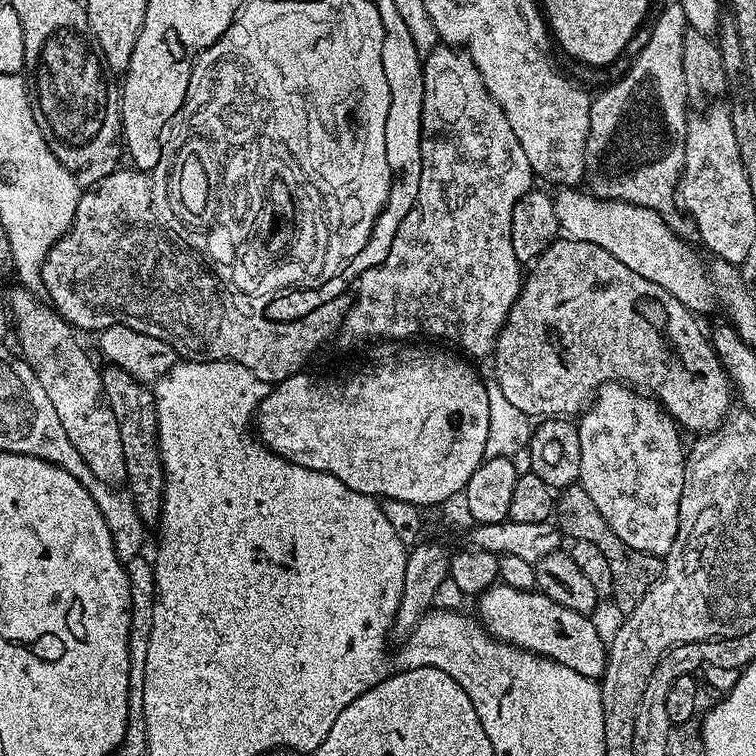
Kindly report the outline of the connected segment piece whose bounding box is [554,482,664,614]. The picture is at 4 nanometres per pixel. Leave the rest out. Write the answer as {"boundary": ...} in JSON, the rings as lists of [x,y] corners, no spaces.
{"boundary":[[[575,482],[563,489],[557,497],[554,506],[554,520],[557,528],[569,541],[590,542],[593,546],[598,546],[602,554],[606,557],[606,563],[610,565],[610,582],[612,583],[611,603],[616,603],[616,608],[620,614],[627,614],[642,602],[642,598],[660,580],[660,575],[664,572],[664,561],[659,556],[634,550],[634,546],[626,546],[614,530],[610,530],[610,522],[602,518],[598,506],[594,506],[590,494],[588,494],[580,483]]]}

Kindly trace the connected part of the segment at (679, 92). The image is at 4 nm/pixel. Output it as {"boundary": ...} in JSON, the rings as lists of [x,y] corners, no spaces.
{"boundary":[[[672,2],[669,8],[664,8],[660,12],[660,17],[652,24],[652,33],[648,36],[648,41],[644,44],[644,49],[636,56],[636,61],[628,68],[628,73],[621,78],[617,84],[612,84],[599,97],[593,99],[590,106],[590,134],[588,135],[588,146],[586,148],[587,160],[584,163],[586,173],[586,188],[591,195],[598,200],[621,200],[622,202],[630,202],[638,206],[646,206],[650,210],[654,210],[665,222],[667,222],[673,230],[680,230],[684,220],[686,224],[686,216],[678,207],[678,189],[680,187],[680,173],[684,170],[684,155],[686,154],[686,134],[688,133],[688,117],[690,115],[690,105],[686,90],[685,71],[682,64],[682,48],[683,35],[688,30],[688,19],[682,10],[682,6],[678,2]]]}

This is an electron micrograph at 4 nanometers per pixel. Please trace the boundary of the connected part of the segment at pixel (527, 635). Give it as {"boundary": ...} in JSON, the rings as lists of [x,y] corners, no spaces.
{"boundary":[[[503,582],[485,589],[477,603],[480,622],[497,640],[562,662],[583,677],[603,677],[608,663],[607,643],[589,615],[570,610],[538,590],[520,591]]]}

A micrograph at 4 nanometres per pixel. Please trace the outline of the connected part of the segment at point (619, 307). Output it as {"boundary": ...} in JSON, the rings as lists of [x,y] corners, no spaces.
{"boundary":[[[557,238],[553,241],[551,245],[537,259],[534,261],[534,269],[532,273],[527,273],[526,279],[521,283],[520,285],[520,293],[518,294],[518,298],[514,302],[514,306],[510,310],[510,314],[506,318],[506,322],[502,326],[502,330],[500,331],[500,336],[496,340],[496,347],[494,349],[494,368],[510,368],[508,372],[512,372],[512,370],[518,370],[518,380],[509,380],[508,378],[505,378],[504,376],[501,376],[499,379],[496,380],[496,382],[492,382],[488,384],[488,397],[490,398],[490,434],[486,434],[486,450],[484,451],[485,457],[490,456],[507,456],[509,458],[516,458],[527,449],[527,446],[529,444],[529,440],[532,436],[533,431],[533,421],[529,418],[529,416],[526,414],[526,411],[528,408],[524,408],[524,400],[532,400],[532,418],[536,418],[536,382],[550,382],[550,380],[542,380],[540,376],[552,376],[552,384],[548,386],[550,390],[546,392],[546,408],[548,408],[548,417],[568,417],[572,418],[575,417],[577,414],[583,413],[585,409],[587,409],[588,405],[592,403],[592,399],[595,398],[596,393],[599,392],[602,387],[607,385],[609,382],[623,382],[629,386],[635,386],[637,389],[640,390],[647,390],[659,403],[662,405],[665,412],[668,413],[669,416],[672,417],[673,420],[676,421],[677,425],[685,433],[692,432],[691,434],[707,434],[709,432],[713,432],[714,429],[716,429],[717,426],[724,421],[724,417],[729,415],[730,409],[733,407],[734,404],[734,392],[733,389],[730,387],[730,381],[724,371],[724,367],[720,364],[720,361],[716,359],[716,351],[714,351],[713,348],[710,347],[710,340],[709,337],[706,335],[706,332],[703,332],[702,329],[700,329],[700,324],[697,319],[697,317],[694,315],[693,312],[691,312],[690,309],[688,309],[686,306],[682,306],[682,302],[678,302],[678,298],[674,298],[674,294],[670,294],[666,290],[662,290],[662,286],[654,286],[654,282],[649,282],[647,278],[642,278],[642,274],[634,274],[634,270],[630,270],[630,266],[626,266],[622,262],[618,262],[618,258],[614,258],[610,253],[608,253],[606,250],[602,250],[598,246],[590,246],[590,242],[580,242],[580,256],[572,256],[572,252],[560,252],[560,248],[568,248],[568,239],[567,238]]]}

